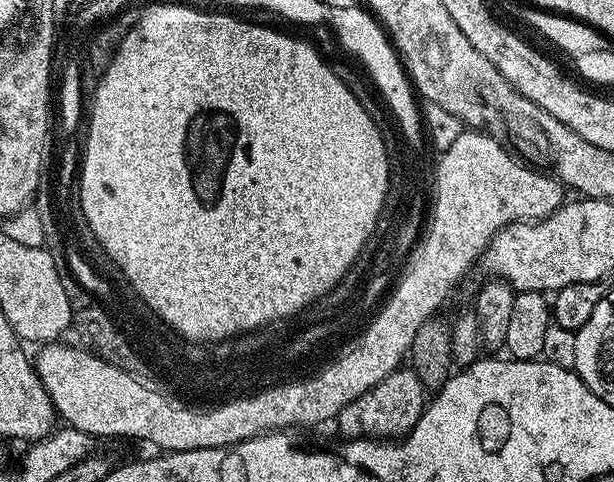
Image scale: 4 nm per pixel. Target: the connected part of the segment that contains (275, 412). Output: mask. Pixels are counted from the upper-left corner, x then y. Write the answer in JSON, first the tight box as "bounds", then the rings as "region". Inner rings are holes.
{"bounds":[33,129,565,453],"region":[[[463,129],[457,139],[450,145],[449,149],[445,149],[438,156],[439,160],[435,159],[433,163],[433,199],[435,195],[435,216],[430,216],[429,222],[426,224],[425,230],[422,232],[421,238],[411,248],[411,251],[407,254],[406,262],[403,264],[402,270],[398,272],[397,281],[399,284],[395,288],[390,288],[389,294],[386,296],[385,302],[375,311],[373,318],[362,329],[361,334],[350,344],[351,348],[348,349],[344,355],[339,355],[332,361],[328,367],[320,369],[316,375],[311,375],[308,379],[295,379],[292,383],[279,383],[276,387],[264,386],[262,389],[256,390],[254,393],[243,393],[238,397],[232,397],[226,401],[216,402],[216,407],[190,407],[182,398],[174,397],[170,399],[167,395],[162,395],[159,391],[154,391],[151,387],[146,387],[142,383],[142,378],[130,375],[127,371],[117,369],[117,365],[109,365],[104,359],[99,359],[96,355],[91,354],[90,351],[84,349],[82,346],[74,345],[70,347],[69,344],[63,343],[67,341],[56,341],[54,343],[45,343],[38,348],[39,351],[36,355],[33,355],[33,366],[36,373],[39,375],[39,380],[45,385],[45,389],[49,393],[52,403],[55,405],[55,409],[58,418],[62,420],[68,427],[76,427],[81,429],[81,433],[89,433],[92,437],[98,437],[99,435],[103,439],[119,439],[124,435],[127,439],[140,439],[143,443],[152,443],[155,449],[160,452],[166,453],[168,451],[188,451],[189,449],[217,449],[218,447],[232,447],[234,443],[240,443],[246,439],[252,439],[258,435],[266,435],[268,431],[281,431],[284,429],[292,429],[291,427],[315,427],[318,423],[327,423],[334,420],[341,413],[341,409],[345,409],[345,405],[349,405],[349,401],[357,401],[357,397],[361,397],[361,393],[365,393],[369,389],[373,389],[373,385],[377,385],[377,381],[385,381],[385,377],[389,377],[389,373],[400,370],[401,364],[399,363],[408,358],[411,346],[413,345],[413,337],[417,337],[417,329],[421,329],[421,325],[425,325],[427,319],[432,318],[436,314],[435,311],[451,294],[455,291],[455,286],[462,281],[467,275],[467,270],[471,266],[480,262],[483,250],[487,248],[488,243],[491,242],[492,237],[500,231],[503,227],[508,227],[511,223],[526,223],[528,221],[538,221],[541,219],[547,219],[551,216],[558,207],[563,206],[565,202],[564,188],[561,186],[558,179],[552,177],[550,174],[544,173],[539,169],[532,169],[526,162],[520,161],[506,146],[501,145],[500,140],[484,133],[479,129]]]}

